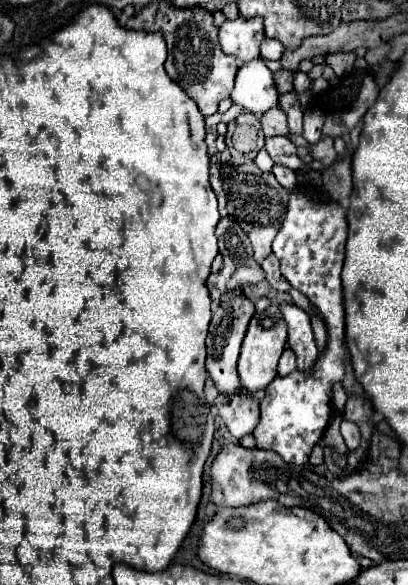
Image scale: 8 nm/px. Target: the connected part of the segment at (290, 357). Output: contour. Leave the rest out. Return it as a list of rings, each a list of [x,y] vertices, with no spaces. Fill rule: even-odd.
[[[286,348],[280,358],[280,364],[278,364],[278,376],[286,376],[292,370],[296,370],[296,354],[290,348]]]

